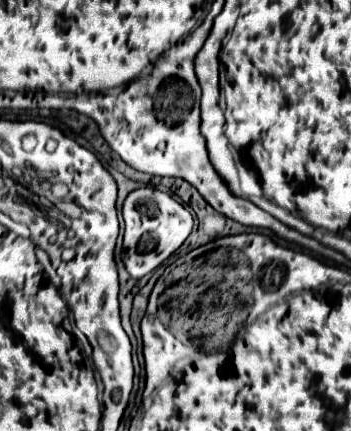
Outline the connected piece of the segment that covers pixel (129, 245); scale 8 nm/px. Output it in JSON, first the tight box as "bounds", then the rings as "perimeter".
{"bounds":[123,188,193,278],"perimeter":[[[157,188],[133,190],[123,202],[125,238],[123,238],[123,264],[131,278],[143,278],[153,272],[163,260],[167,260],[189,236],[193,228],[193,216],[189,210],[173,200],[167,192]]]}

